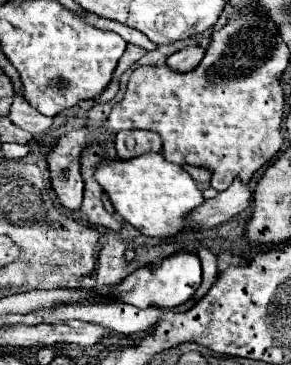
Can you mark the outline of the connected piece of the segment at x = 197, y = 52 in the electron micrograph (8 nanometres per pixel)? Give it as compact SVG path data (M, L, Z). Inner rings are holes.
M197 45L185 47L177 53L173 53L171 57L167 57L167 67L175 69L175 71L191 71L193 67L199 65L199 61L203 59L203 53L205 53L203 47L197 47Z

